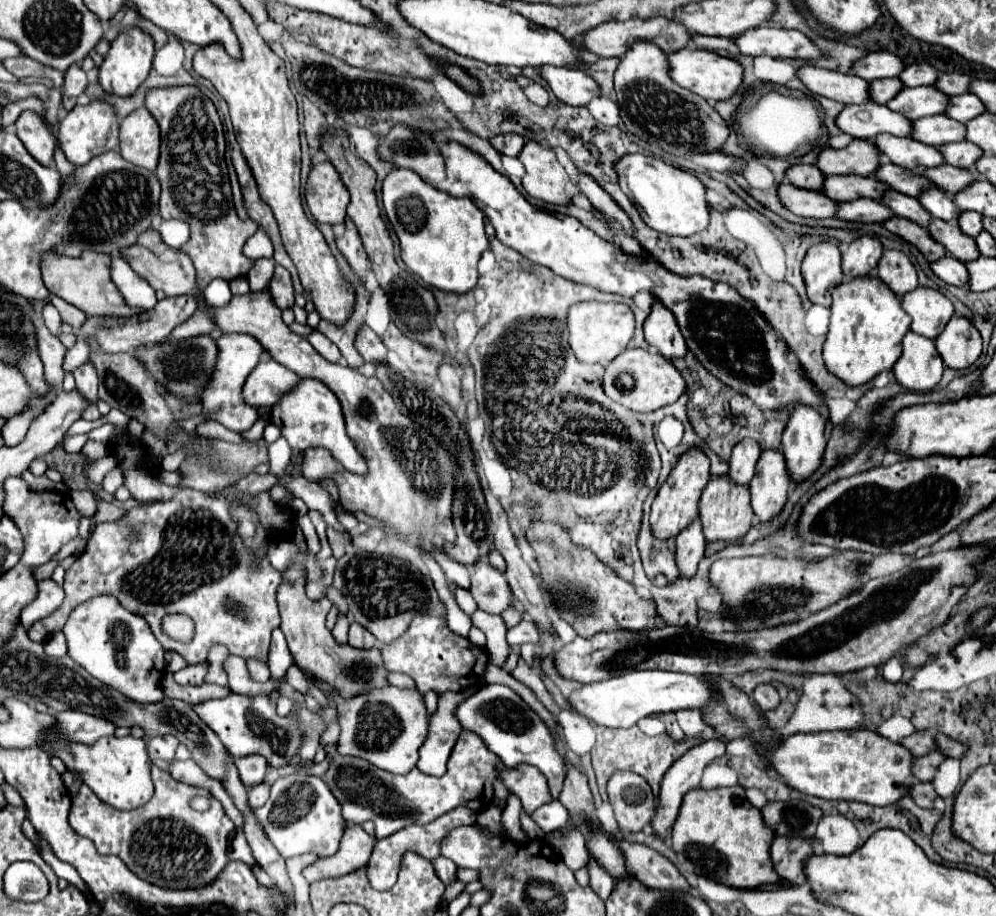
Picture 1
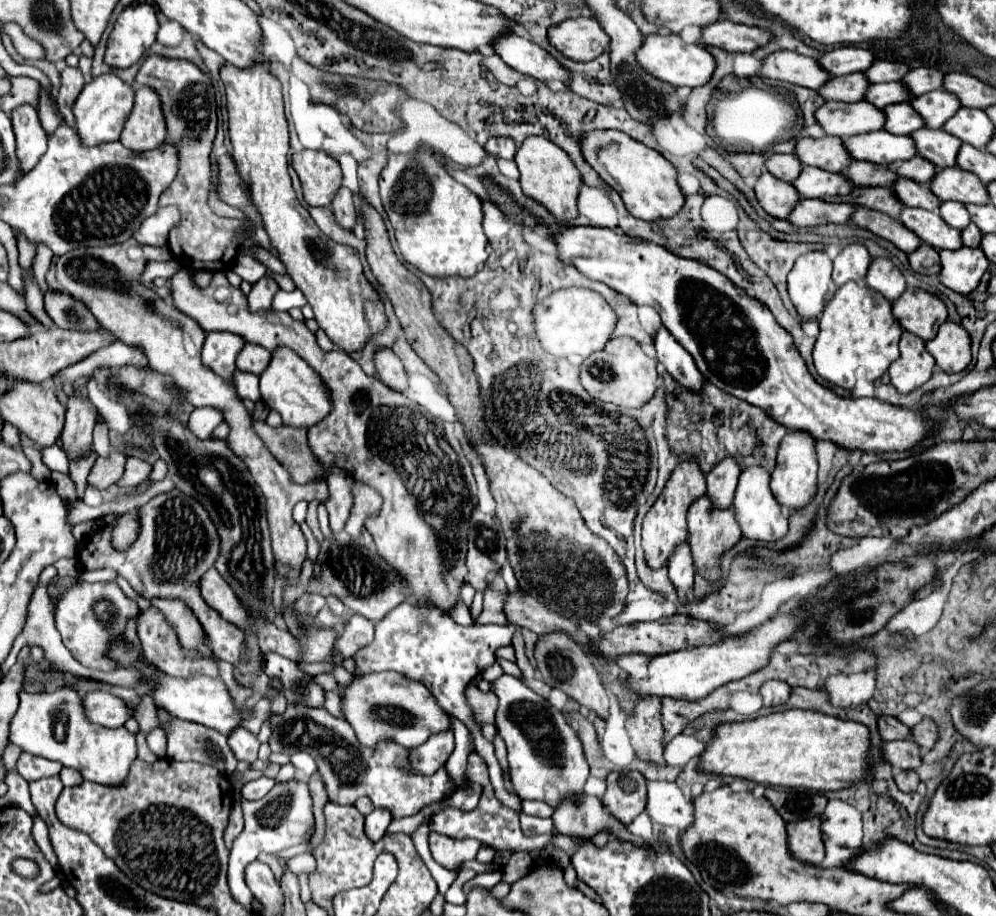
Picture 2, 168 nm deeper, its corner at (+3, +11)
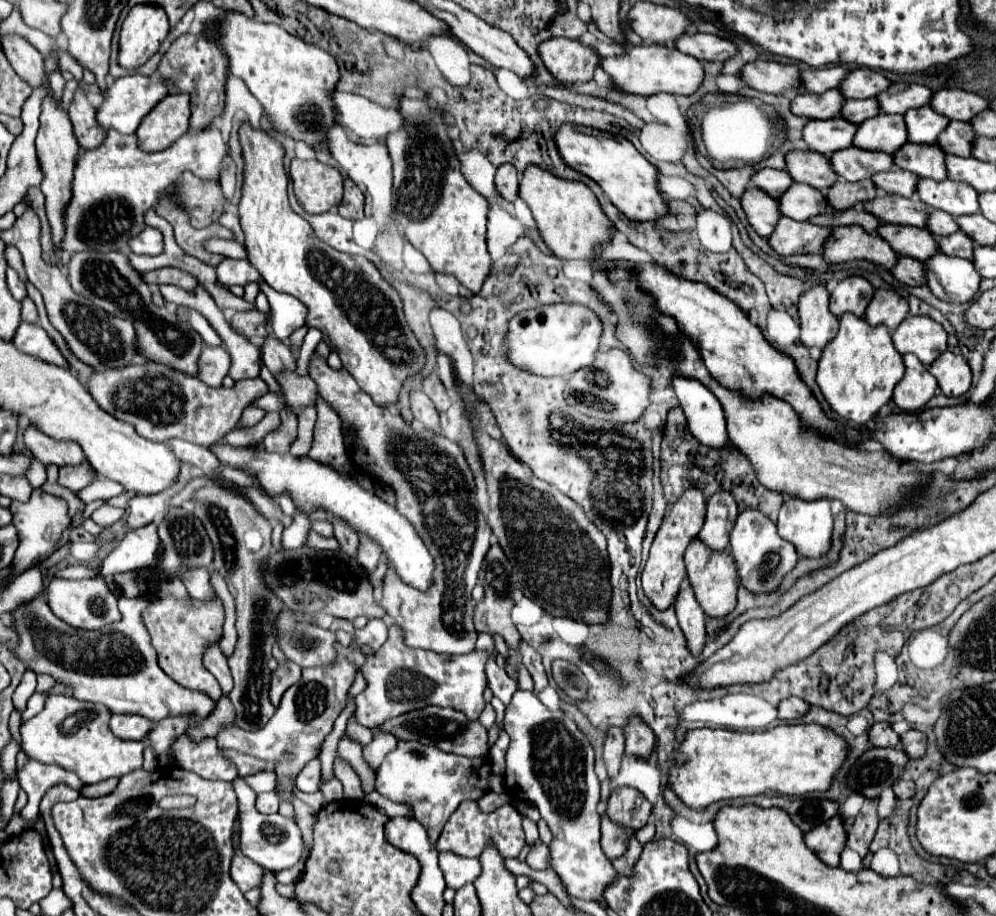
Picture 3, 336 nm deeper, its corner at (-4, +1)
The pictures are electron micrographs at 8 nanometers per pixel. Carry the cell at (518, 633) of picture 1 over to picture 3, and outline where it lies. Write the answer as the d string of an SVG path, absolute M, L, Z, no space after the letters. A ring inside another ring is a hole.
M389 626L387 642L375 652L375 656L367 658L367 662L361 668L369 686L355 698L357 700L355 720L369 730L377 730L387 720L417 708L425 708L429 704L449 706L453 710L465 712L469 720L477 720L485 706L483 700L483 690L487 686L485 662L487 654L479 650L461 656L447 656L407 648L401 642L401 632Z

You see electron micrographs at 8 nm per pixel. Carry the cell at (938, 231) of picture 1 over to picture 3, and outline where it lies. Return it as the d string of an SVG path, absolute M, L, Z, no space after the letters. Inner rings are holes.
M879 224L877 234L889 242L889 246L899 256L909 256L915 260L927 260L929 256L937 254L937 244L933 244L933 236L925 232L925 228L901 228L895 224Z

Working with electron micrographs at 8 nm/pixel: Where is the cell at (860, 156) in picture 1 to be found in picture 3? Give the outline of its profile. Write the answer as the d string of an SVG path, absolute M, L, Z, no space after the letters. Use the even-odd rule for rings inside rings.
M791 150L785 156L785 164L793 182L809 184L817 190L827 190L837 182L837 176L833 176L833 170L829 168L829 160L819 152Z

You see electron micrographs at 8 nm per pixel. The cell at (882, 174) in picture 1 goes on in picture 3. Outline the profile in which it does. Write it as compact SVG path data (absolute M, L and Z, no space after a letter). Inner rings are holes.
M837 180L827 192L825 200L833 210L847 210L857 202L865 202L875 198L877 188L873 188L871 180L859 180L857 184L849 184L845 180Z

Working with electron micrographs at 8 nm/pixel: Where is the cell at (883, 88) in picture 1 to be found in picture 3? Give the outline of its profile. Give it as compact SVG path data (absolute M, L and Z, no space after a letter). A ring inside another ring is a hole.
M829 90L823 94L797 94L795 100L791 102L791 112L795 116L805 116L809 120L825 120L825 118L835 118L841 112L841 96L837 96L837 90Z

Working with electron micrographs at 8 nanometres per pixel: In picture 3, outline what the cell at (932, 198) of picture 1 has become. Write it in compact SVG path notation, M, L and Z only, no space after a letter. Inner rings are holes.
M879 194L873 200L863 202L863 208L885 224L925 228L927 206L921 204L921 200L917 200L917 198Z

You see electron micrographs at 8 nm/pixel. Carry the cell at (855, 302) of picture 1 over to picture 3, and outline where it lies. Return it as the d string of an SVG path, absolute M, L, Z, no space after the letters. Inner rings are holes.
M843 316L835 340L821 354L817 384L833 412L855 424L867 424L891 400L893 388L903 378L903 370L903 358L895 352L887 328L873 328L865 320Z

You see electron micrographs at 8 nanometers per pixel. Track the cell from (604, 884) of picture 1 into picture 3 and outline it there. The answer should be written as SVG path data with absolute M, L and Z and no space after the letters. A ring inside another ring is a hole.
M607 814L601 816L601 846L611 856L611 860L615 860L627 852L631 832L635 832L635 830L615 824L613 820L609 820Z

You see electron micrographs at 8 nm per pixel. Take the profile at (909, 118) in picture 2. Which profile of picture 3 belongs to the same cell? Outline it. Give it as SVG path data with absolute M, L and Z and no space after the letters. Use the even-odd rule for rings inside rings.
M877 114L857 126L857 136L853 138L853 146L861 150L877 150L885 154L893 154L901 144L905 144L907 132L903 116L885 116Z

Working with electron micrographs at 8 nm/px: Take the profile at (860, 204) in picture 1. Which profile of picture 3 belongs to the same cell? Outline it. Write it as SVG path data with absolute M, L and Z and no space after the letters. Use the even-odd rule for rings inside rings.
M783 216L773 234L769 236L769 246L779 256L791 254L819 254L825 236L831 232L827 226L815 226L809 222L795 222Z

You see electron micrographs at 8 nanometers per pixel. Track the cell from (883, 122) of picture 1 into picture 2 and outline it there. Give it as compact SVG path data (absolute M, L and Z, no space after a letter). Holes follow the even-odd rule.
M830 100L816 110L816 120L826 130L826 134L850 138L854 134L884 128L886 114L866 100L854 104ZM840 130L862 130L862 132L840 132Z

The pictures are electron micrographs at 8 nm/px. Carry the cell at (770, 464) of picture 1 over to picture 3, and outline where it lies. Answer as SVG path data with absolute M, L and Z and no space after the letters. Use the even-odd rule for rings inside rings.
M741 512L739 514L735 528L731 532L729 552L737 566L739 584L753 594L777 592L783 578L795 568L795 564L799 560L795 548L789 542L781 540L781 536L777 536L775 524L771 520L765 520L765 516L761 516L761 512Z

